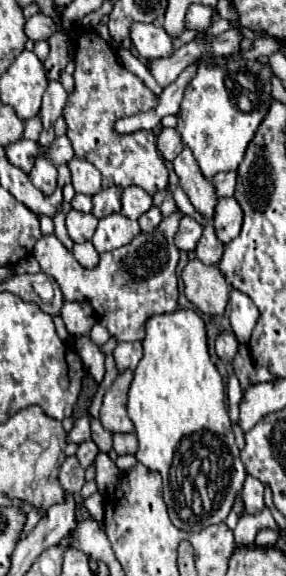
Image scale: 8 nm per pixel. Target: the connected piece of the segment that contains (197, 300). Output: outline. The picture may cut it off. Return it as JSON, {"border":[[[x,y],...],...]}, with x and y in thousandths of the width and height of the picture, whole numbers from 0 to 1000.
{"border":[[[671,450],[636,467],[643,509],[692,540],[720,547],[776,547],[804,516],[804,495],[776,484],[762,464],[713,460],[699,450]]]}

